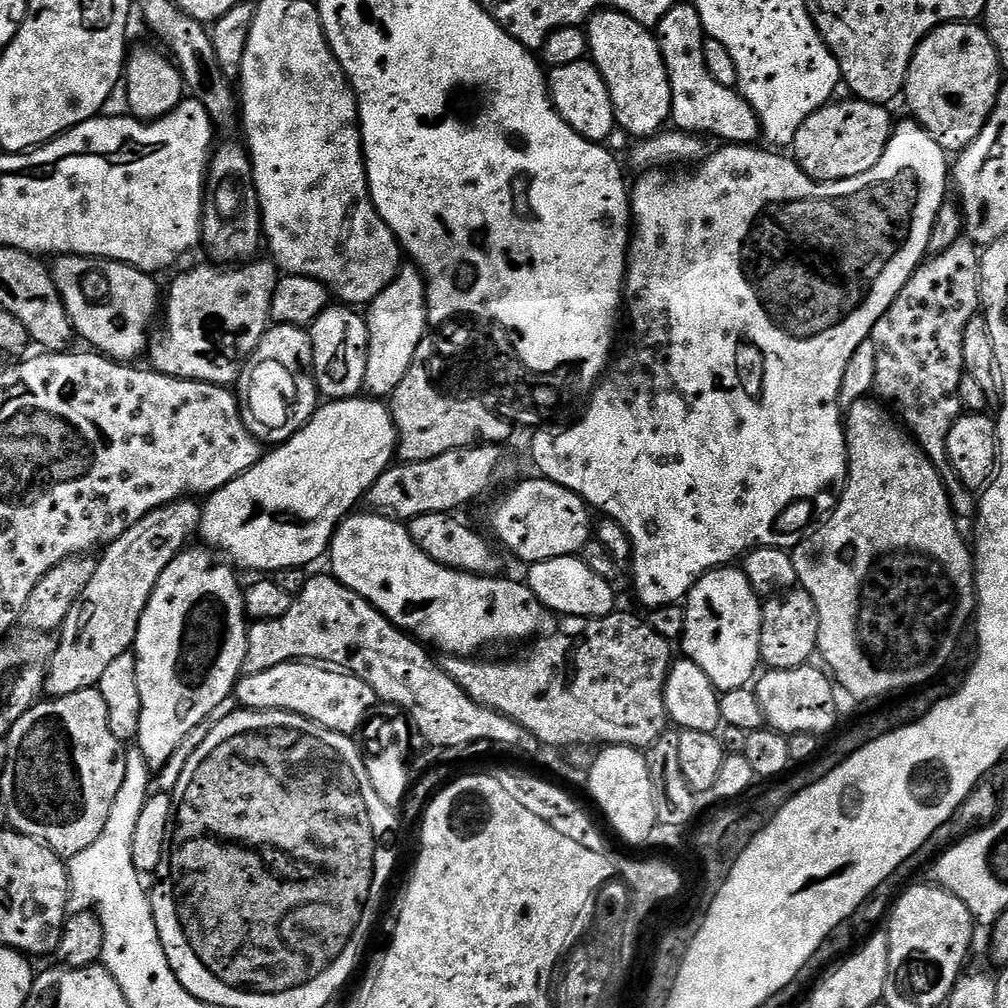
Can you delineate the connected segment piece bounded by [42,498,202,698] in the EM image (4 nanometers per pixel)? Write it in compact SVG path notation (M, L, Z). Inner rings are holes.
M185 498L162 506L146 514L142 522L134 522L134 526L126 530L126 534L122 534L103 549L104 557L96 560L94 576L90 578L90 582L86 582L86 590L82 590L80 600L70 610L70 614L58 630L56 649L48 663L48 671L44 673L42 692L45 697L55 698L66 694L78 694L78 690L97 687L102 674L106 672L106 666L110 666L114 658L118 658L135 645L140 619L146 610L146 602L150 602L150 594L154 594L154 586L162 570L170 566L170 562L176 555L185 551L189 543L187 540L197 535L202 508L199 503L196 503L195 499Z

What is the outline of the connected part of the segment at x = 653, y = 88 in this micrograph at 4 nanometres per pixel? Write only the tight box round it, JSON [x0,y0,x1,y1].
[587,10,672,138]

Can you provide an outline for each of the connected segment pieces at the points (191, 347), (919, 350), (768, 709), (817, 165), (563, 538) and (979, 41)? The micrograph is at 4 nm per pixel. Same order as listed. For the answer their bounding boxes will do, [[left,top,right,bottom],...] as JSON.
[[150,258,278,386],[870,238,981,517],[755,666,837,734],[791,99,894,182],[492,479,594,566],[903,22,1002,154]]

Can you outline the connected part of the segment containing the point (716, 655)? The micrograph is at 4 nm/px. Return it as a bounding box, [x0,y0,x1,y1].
[683,566,761,692]

